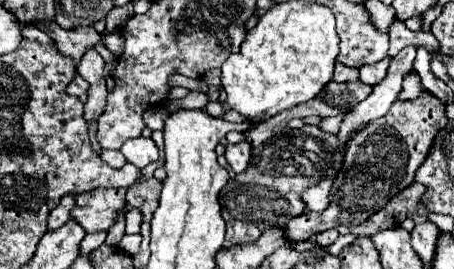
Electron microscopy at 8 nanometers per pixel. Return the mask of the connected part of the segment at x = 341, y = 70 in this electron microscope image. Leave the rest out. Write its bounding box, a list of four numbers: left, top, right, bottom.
[334,63,358,81]

